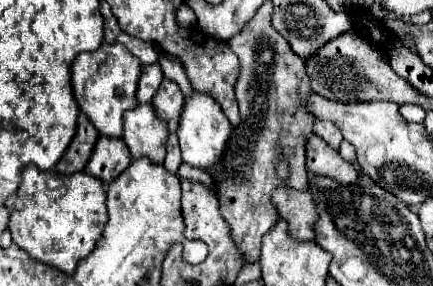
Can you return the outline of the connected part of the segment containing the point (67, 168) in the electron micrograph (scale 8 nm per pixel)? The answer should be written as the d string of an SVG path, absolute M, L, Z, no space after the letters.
M79 114L77 134L75 134L71 146L67 148L65 156L61 158L61 162L55 166L55 172L65 174L65 176L81 172L93 154L97 138L99 138L99 130L95 130L95 126L91 124L91 120L85 114Z

